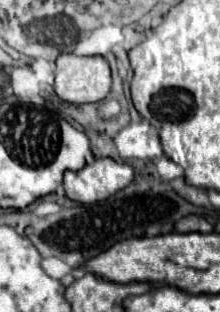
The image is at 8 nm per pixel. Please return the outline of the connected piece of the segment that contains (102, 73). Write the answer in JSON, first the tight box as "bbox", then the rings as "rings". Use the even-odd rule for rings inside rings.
{"bbox":[55,51,111,104],"rings":[[[78,51],[63,52],[55,68],[55,94],[69,104],[89,104],[107,98],[111,70],[101,55],[80,56]]]}

